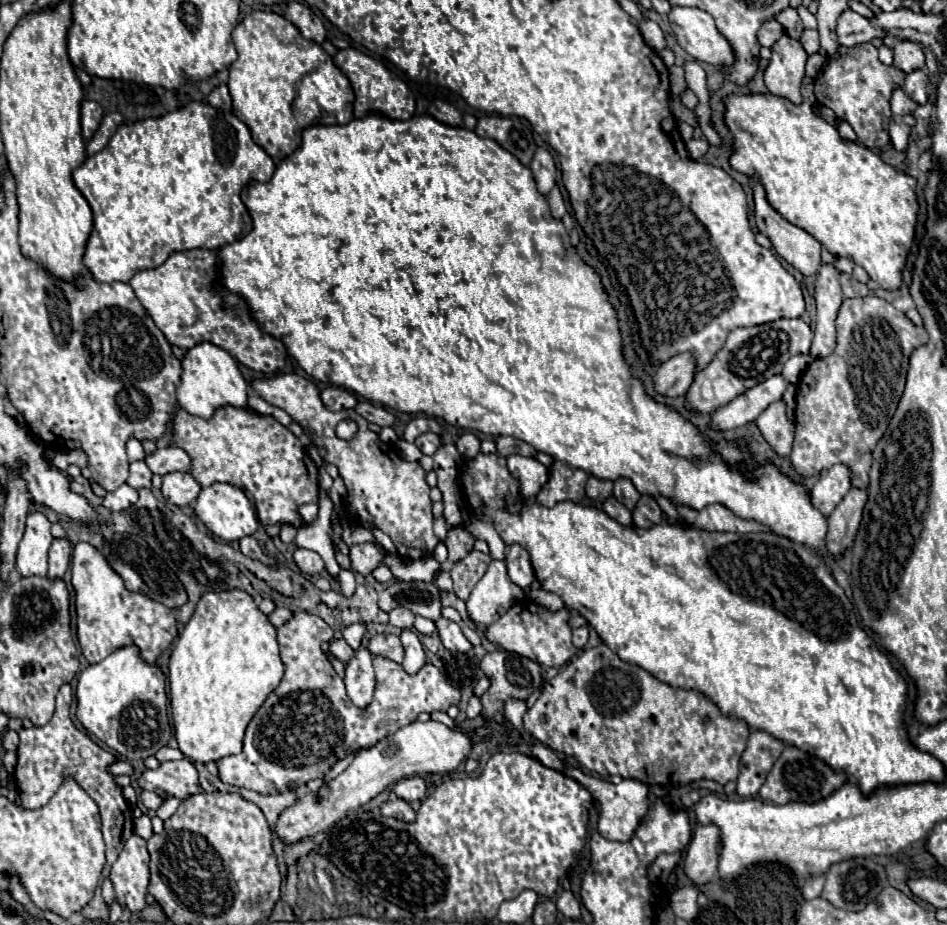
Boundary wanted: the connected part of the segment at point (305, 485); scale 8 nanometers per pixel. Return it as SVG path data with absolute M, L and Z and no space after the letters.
M223 406L205 420L177 408L173 416L173 446L185 450L191 458L189 474L201 484L211 486L215 482L227 482L245 490L253 502L263 526L291 524L303 526L305 520L299 514L301 504L319 500L317 466L309 458L301 440L281 426L273 416L263 416L251 408Z

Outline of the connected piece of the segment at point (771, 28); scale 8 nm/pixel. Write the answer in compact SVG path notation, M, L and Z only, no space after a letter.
M769 20L761 26L757 38L759 38L761 46L773 46L783 34L785 34L785 28L777 20Z

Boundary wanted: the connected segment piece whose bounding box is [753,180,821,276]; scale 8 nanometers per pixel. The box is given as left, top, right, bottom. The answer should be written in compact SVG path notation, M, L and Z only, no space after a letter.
M755 180L755 186L753 186L753 194L755 194L755 222L757 222L757 228L761 234L769 236L769 240L773 242L773 248L777 250L777 254L781 258L785 258L791 266L795 266L797 270L801 270L805 276L809 274L815 274L821 266L821 260L819 260L819 254L821 254L821 244L811 236L807 234L803 228L787 222L769 202L767 202L767 196L765 196L765 188L759 180Z

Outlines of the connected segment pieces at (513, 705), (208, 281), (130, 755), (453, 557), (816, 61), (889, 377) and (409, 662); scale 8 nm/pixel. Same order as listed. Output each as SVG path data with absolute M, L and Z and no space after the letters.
M509 698L509 700L505 702L505 718L515 726L515 730L519 730L519 732L523 732L523 734L525 734L525 730L523 730L521 720L523 720L523 714L525 714L525 712L527 712L525 700Z
M195 248L173 252L169 258L149 270L137 270L129 280L135 296L153 318L157 328L165 334L165 338L189 350L193 344L199 342L213 342L225 348L237 362L257 370L257 372L277 372L285 364L285 348L279 340L263 334L257 322L251 316L249 306L237 294L217 290L215 280L219 278L217 272L217 256L211 250Z
M135 646L119 648L105 660L87 666L79 674L75 696L75 716L83 728L129 762L153 756L173 736L165 676L155 664L145 664Z
M453 528L447 534L445 546L449 550L449 562L463 560L473 550L473 536L465 528Z
M811 54L807 60L807 72L805 74L809 78L815 78L823 70L823 66L825 66L825 58L821 54Z
M877 296L845 298L837 314L837 348L827 358L813 360L797 384L795 408L795 442L789 456L793 468L803 476L817 476L827 472L833 464L845 464L851 472L851 486L865 490L869 486L872 450L885 434L889 420L895 414L899 398L905 388L909 370L909 356L915 348L925 346L929 336L925 328L915 326L903 312Z
M403 630L401 634L401 642L403 642L403 648L405 648L405 658L403 658L403 668L407 674L415 676L423 666L425 666L425 652L423 652L423 646L417 638L415 632L411 630Z

